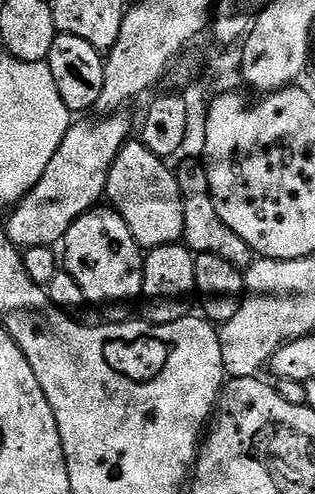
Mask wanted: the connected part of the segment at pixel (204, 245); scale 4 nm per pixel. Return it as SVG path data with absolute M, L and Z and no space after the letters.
M201 159L186 160L176 168L178 185L182 191L182 205L184 206L184 234L182 240L187 248L195 254L216 254L216 258L224 258L232 262L232 266L243 270L250 267L256 259L256 253L216 214L214 199L208 186L208 174L205 163Z

